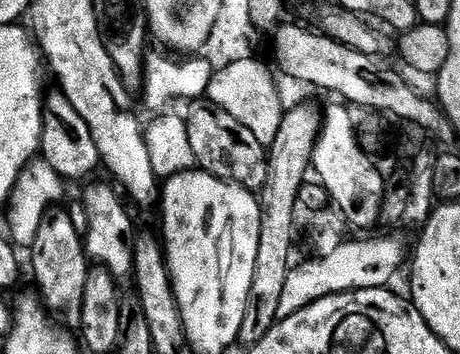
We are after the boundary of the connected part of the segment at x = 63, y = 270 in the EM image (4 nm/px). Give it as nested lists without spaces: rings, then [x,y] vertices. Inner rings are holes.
[[[68,216],[54,217],[43,224],[41,238],[33,242],[33,261],[27,264],[27,270],[33,273],[37,281],[36,293],[46,310],[54,315],[64,310],[80,311],[85,281],[91,271],[89,266],[85,267],[85,262],[87,255],[83,249],[82,235]],[[57,234],[68,235],[68,238],[57,238]]]

